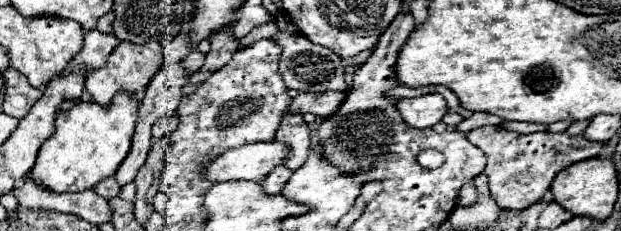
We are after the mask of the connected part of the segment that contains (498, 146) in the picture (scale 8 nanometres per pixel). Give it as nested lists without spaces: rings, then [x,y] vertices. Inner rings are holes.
[[[482,126],[468,132],[468,140],[478,146],[488,162],[486,174],[490,180],[490,196],[502,210],[522,210],[538,202],[546,190],[550,188],[554,176],[580,160],[588,160],[600,154],[602,144],[584,140],[582,136],[550,134],[550,132],[534,132],[534,134],[518,134],[508,132],[500,126]]]

